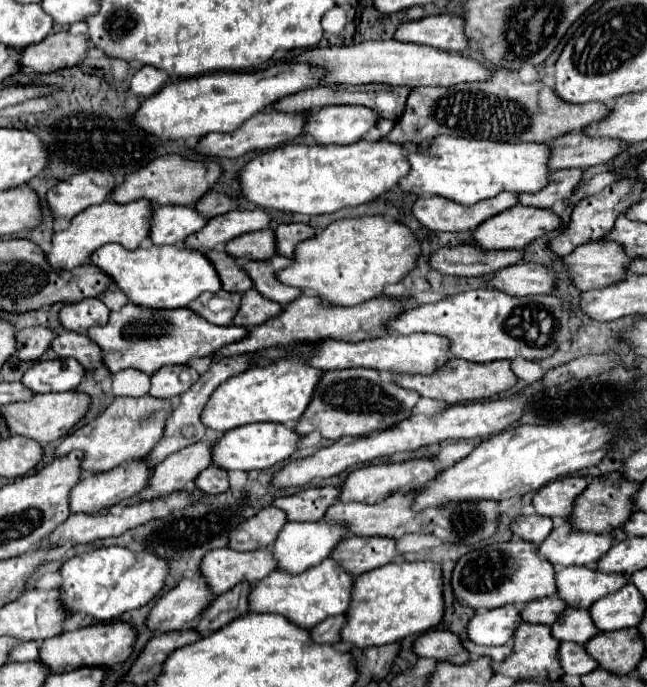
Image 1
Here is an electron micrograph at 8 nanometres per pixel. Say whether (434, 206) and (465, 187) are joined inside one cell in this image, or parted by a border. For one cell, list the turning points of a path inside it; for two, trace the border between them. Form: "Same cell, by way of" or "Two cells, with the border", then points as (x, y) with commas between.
Two cells, with the border (418, 197), (441, 195), (462, 205), (475, 205), (484, 199), (496, 198), (496, 195), (503, 192), (519, 194)

